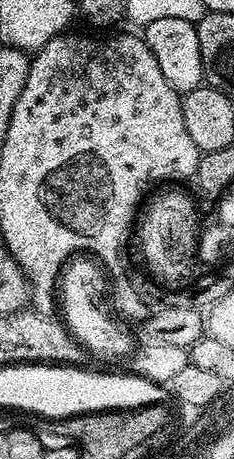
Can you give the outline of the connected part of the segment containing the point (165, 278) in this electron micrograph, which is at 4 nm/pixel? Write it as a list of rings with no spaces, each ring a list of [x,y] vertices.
[[[178,186],[167,188],[170,188],[167,192],[158,192],[145,201],[136,224],[136,236],[138,232],[138,244],[146,259],[145,271],[165,289],[186,290],[191,287],[190,272],[194,272],[194,252],[200,231],[198,208],[193,198]]]

